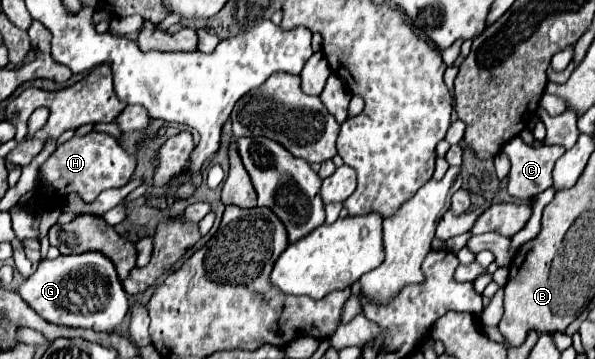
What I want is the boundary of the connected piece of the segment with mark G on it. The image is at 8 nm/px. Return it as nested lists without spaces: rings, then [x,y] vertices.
[[[102,253],[44,259],[38,269],[20,287],[16,287],[16,293],[38,315],[42,315],[42,319],[64,327],[88,327],[94,331],[112,333],[128,313],[128,295],[120,285],[112,261]]]

